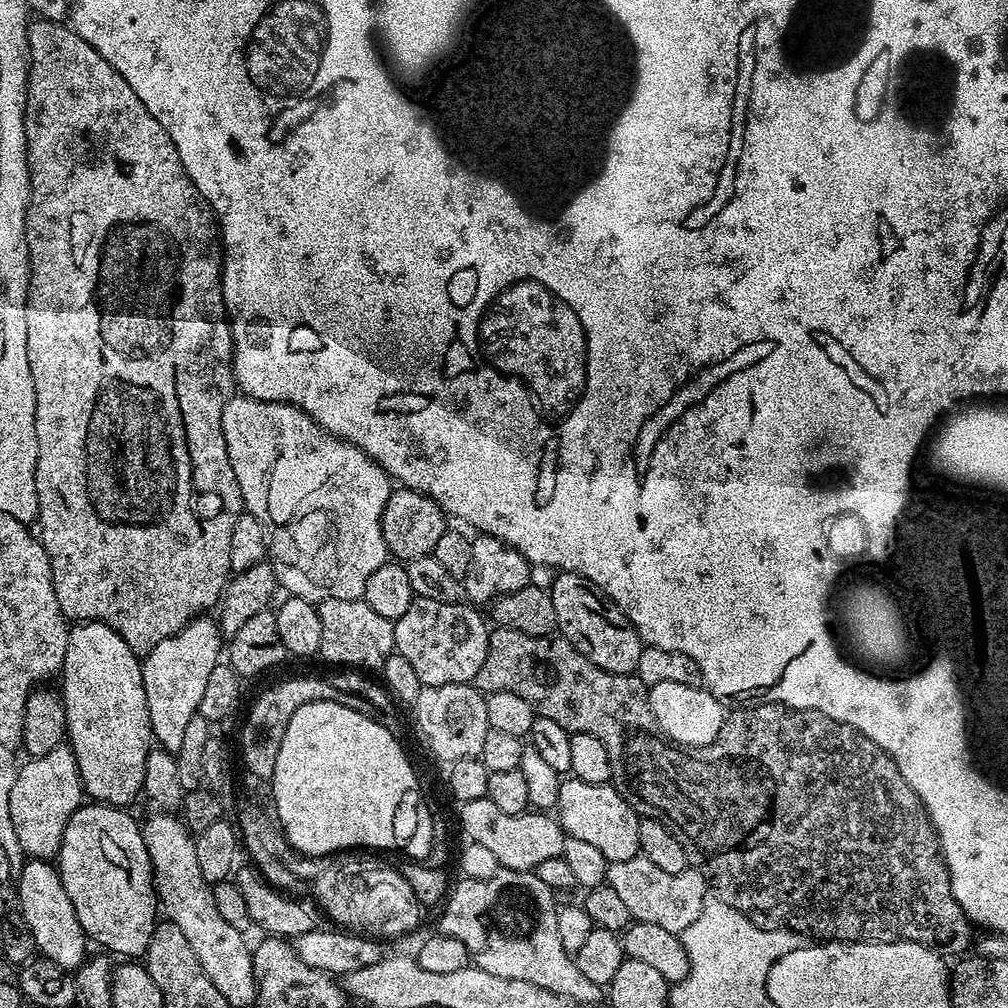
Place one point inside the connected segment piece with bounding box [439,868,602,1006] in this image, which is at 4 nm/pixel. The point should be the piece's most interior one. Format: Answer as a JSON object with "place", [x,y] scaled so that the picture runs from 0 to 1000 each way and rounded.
{"place":[504,916]}

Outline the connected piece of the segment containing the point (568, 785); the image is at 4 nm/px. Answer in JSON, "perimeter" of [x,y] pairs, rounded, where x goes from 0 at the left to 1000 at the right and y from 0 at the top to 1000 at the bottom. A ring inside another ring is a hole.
{"perimeter":[[[570,772],[561,773],[556,779],[552,802],[556,820],[561,826],[569,831],[577,831],[577,835],[585,835],[592,843],[597,843],[604,855],[621,855],[634,846],[633,819],[636,811],[631,809],[630,804],[606,777],[586,778]]]}

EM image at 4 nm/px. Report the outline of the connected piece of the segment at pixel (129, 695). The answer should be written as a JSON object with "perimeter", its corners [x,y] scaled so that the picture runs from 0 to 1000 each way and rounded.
{"perimeter":[[[96,615],[79,617],[67,628],[65,653],[63,654],[63,661],[62,664],[62,672],[63,671],[63,683],[62,682],[62,689],[63,692],[63,703],[65,704],[65,716],[67,717],[65,734],[71,743],[73,752],[77,756],[77,768],[79,769],[80,776],[83,777],[84,787],[86,787],[92,795],[100,798],[127,800],[127,797],[129,797],[135,789],[136,791],[140,789],[143,781],[143,765],[145,764],[146,748],[153,738],[151,721],[149,720],[149,704],[145,700],[145,685],[143,684],[143,678],[141,677],[140,652],[133,645],[129,645],[129,641],[125,641],[123,634],[109,621],[105,621]]]}

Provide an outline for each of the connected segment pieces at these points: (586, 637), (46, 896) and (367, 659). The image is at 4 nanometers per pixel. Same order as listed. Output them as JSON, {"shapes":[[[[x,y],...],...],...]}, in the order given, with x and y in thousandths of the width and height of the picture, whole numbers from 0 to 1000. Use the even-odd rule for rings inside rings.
{"shapes":[[[[556,567],[553,575],[546,579],[550,597],[552,627],[565,636],[589,661],[602,667],[618,671],[630,668],[637,636],[631,622],[623,616],[621,609],[585,573],[577,573],[568,567]]],[[[29,852],[27,856],[21,865],[19,862],[18,872],[15,874],[16,889],[20,892],[18,904],[30,918],[30,927],[34,927],[36,943],[60,960],[78,961],[85,952],[85,947],[83,948],[85,930],[77,915],[77,907],[73,907],[73,895],[69,895],[69,887],[65,887],[62,879],[57,858],[47,853],[33,852]]],[[[323,593],[316,596],[313,604],[319,617],[319,637],[315,648],[316,654],[325,659],[342,659],[345,663],[380,664],[383,653],[390,650],[391,637],[390,616],[379,613],[379,609],[367,605],[360,593],[344,595],[343,593]]]]}

